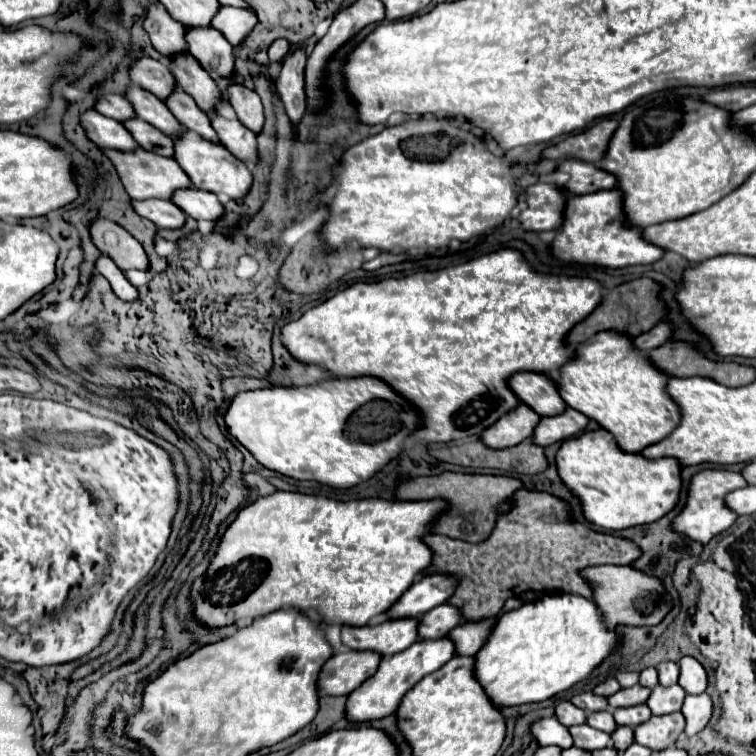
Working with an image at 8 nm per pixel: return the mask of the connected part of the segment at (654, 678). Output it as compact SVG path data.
M646 667L642 673L640 673L640 683L648 689L654 689L654 685L658 685L658 671L656 667Z

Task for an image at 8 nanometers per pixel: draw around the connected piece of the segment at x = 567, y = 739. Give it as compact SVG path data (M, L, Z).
M556 717L538 719L536 723L532 723L532 733L540 745L558 745L562 749L572 747L572 737L568 727L564 727Z

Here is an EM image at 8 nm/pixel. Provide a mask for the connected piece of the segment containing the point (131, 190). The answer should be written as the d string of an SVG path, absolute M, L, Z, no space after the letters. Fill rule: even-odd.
M104 149L104 153L112 159L128 195L132 199L164 199L164 201L170 201L174 191L178 189L188 189L192 187L192 181L190 177L184 173L184 169L180 169L180 165L174 161L174 159L168 159L168 157L160 157L156 153L150 153L150 151L144 151L144 149L136 149L134 153L122 153L122 151L112 151L112 149Z

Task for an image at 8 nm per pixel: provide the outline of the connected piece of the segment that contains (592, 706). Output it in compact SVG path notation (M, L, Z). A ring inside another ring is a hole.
M580 693L580 695L572 697L572 703L574 703L576 707L588 711L588 713L610 709L608 699L606 699L606 697L600 697L600 695L594 695L594 693Z

